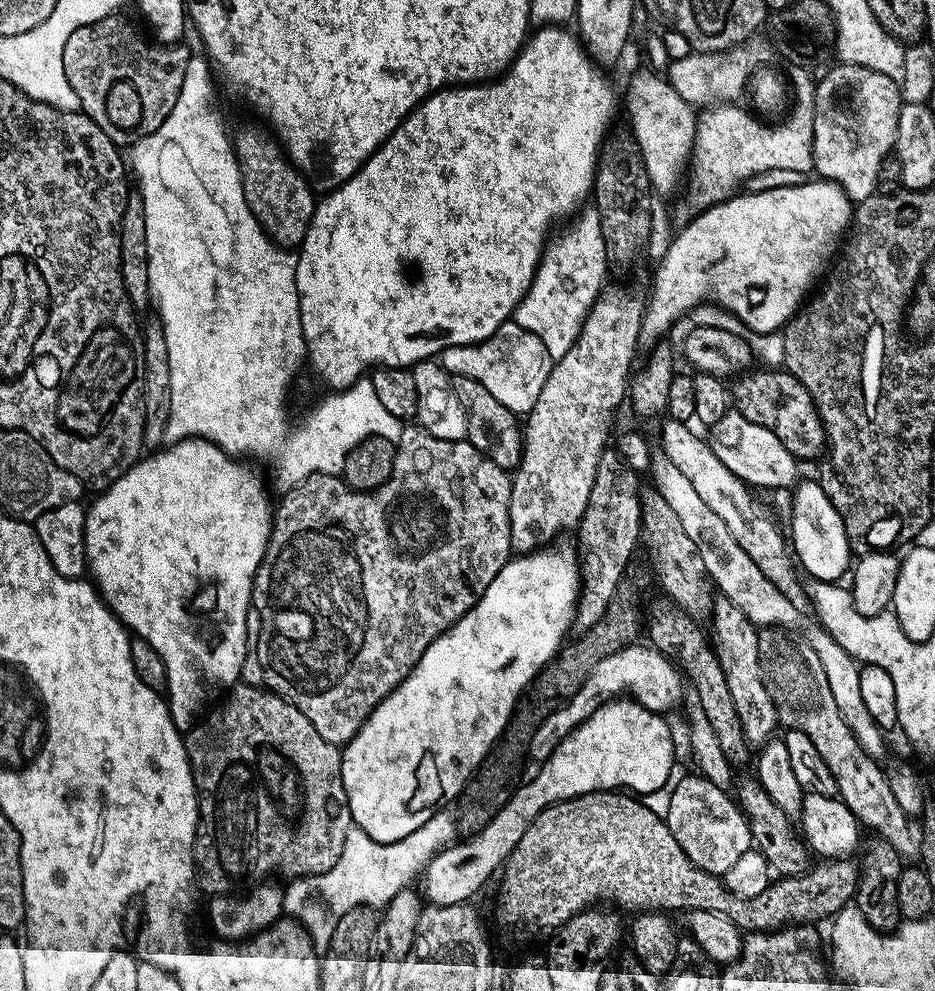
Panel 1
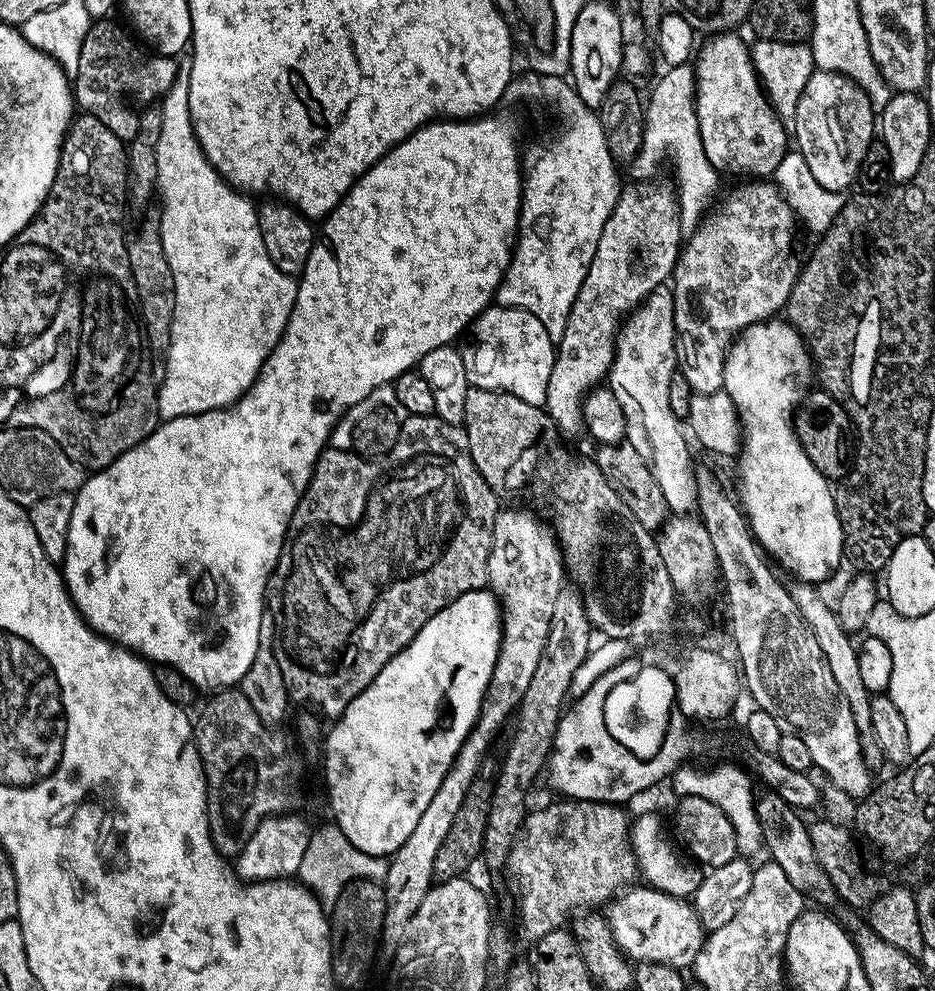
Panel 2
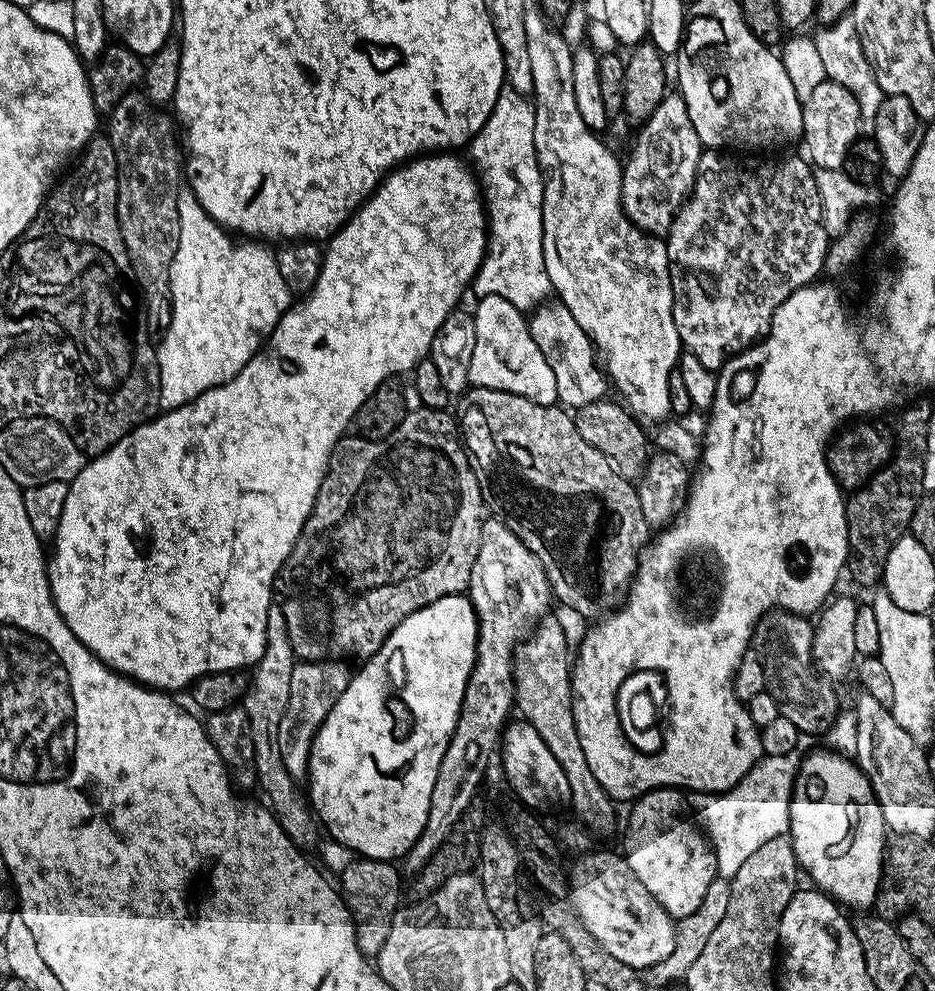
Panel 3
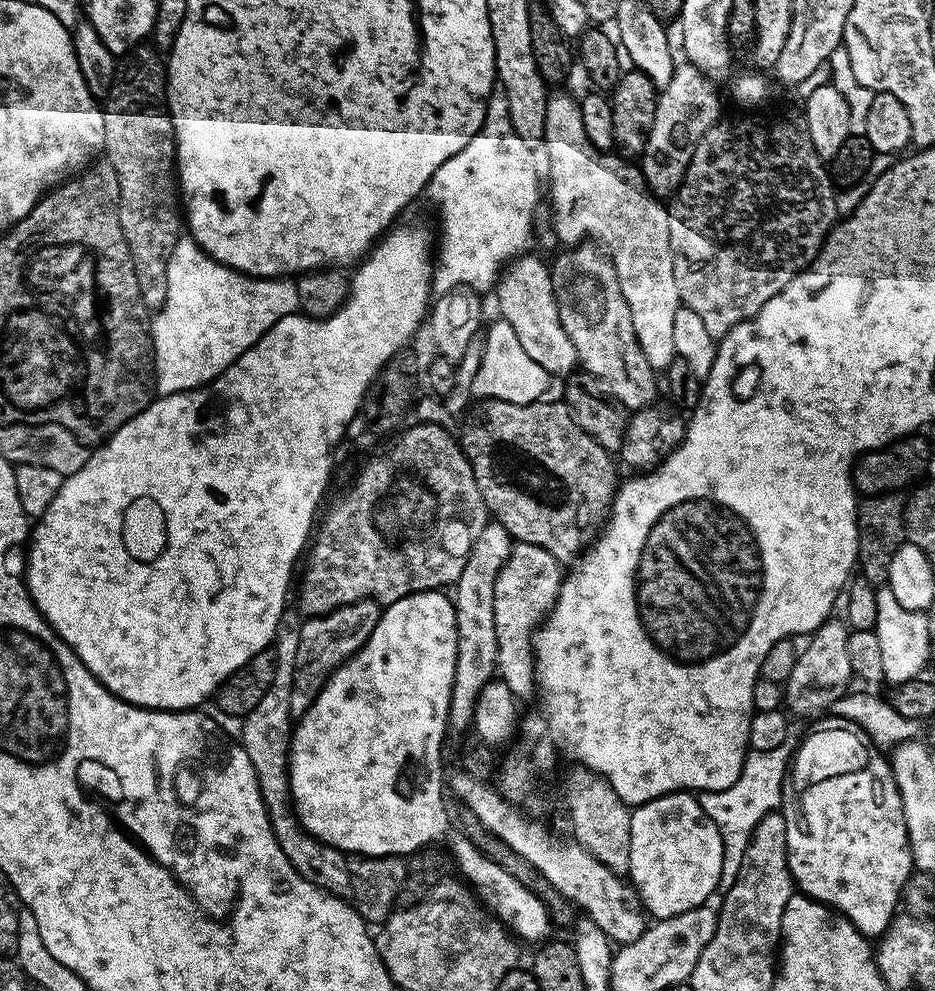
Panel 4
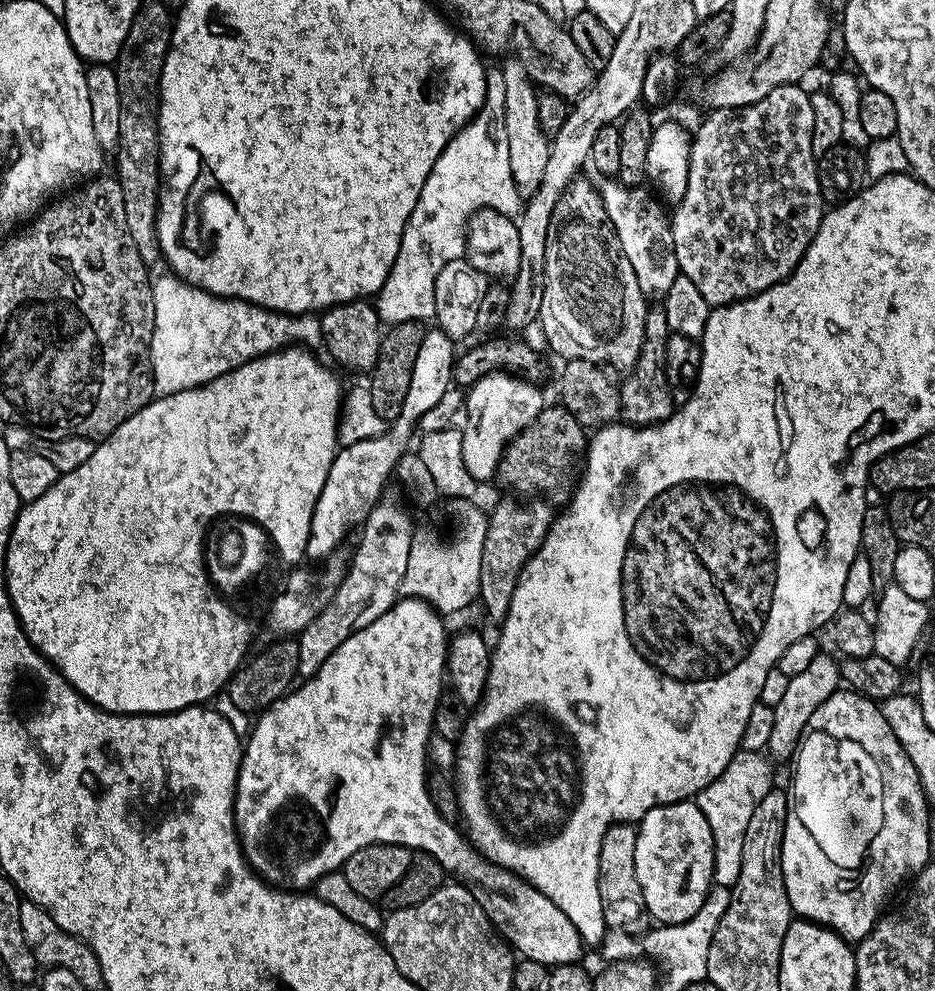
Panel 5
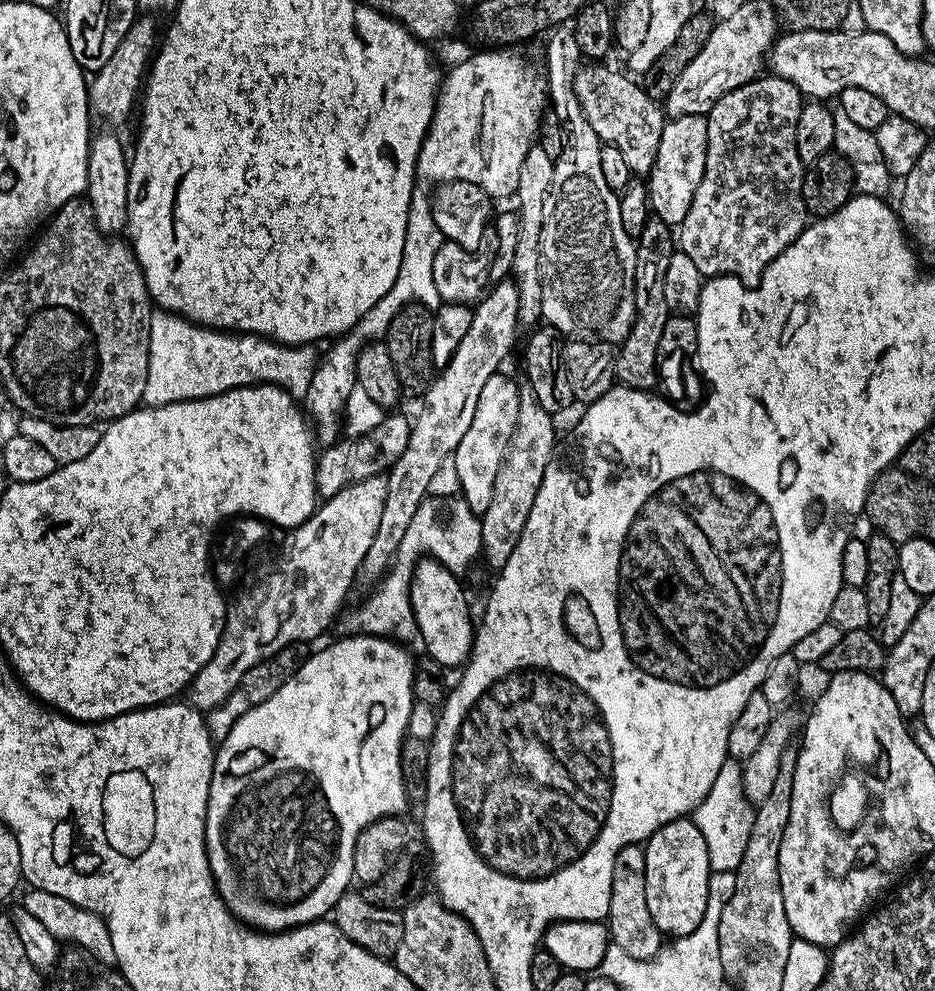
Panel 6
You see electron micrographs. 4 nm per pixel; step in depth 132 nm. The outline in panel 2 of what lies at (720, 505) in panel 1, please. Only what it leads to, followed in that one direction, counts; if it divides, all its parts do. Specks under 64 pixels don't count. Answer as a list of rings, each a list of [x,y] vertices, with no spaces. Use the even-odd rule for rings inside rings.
[[[792,582],[792,584],[787,585],[787,589],[794,598],[798,610],[803,614],[805,622],[810,626],[810,630],[816,639],[816,645],[820,647],[826,662],[830,666],[830,674],[834,674],[834,682],[838,682],[838,690],[842,690],[846,702],[850,702],[850,710],[854,714],[854,722],[857,728],[861,730],[871,729],[870,706],[872,701],[866,686],[862,686],[862,677],[858,670],[858,658],[856,657],[857,645],[854,643],[853,637],[840,625],[840,619],[836,616],[835,611],[826,607],[825,603],[818,598],[813,585]]]

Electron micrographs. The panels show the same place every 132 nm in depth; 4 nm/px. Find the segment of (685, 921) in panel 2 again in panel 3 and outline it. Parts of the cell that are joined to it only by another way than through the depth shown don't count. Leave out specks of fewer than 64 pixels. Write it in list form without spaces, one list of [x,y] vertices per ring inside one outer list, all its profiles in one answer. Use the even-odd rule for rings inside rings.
[[[588,850],[573,868],[570,868],[570,897],[576,905],[574,911],[586,930],[626,966],[647,970],[658,962],[670,958],[676,945],[677,921],[638,882],[638,874],[630,870],[627,859],[616,852]]]

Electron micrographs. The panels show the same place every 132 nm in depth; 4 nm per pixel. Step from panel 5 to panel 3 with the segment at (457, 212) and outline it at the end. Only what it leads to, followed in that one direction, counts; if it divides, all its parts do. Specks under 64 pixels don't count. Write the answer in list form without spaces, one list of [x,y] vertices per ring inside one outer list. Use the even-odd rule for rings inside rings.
[[[507,86],[500,89],[498,102],[490,110],[490,118],[478,130],[470,145],[471,163],[480,181],[484,206],[488,214],[488,248],[484,251],[484,261],[476,271],[470,288],[477,297],[497,296],[506,298],[514,307],[532,310],[547,301],[552,292],[552,283],[546,274],[542,258],[542,198],[544,197],[544,173],[534,150],[534,114],[536,105],[525,93]]]

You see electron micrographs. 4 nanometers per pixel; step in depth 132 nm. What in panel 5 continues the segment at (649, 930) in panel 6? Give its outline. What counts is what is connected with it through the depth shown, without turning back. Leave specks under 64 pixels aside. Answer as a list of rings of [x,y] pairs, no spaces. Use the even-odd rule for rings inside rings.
[[[632,822],[622,824],[612,824],[606,830],[602,838],[602,850],[598,858],[598,894],[602,898],[602,910],[604,911],[605,929],[616,932],[625,932],[628,936],[636,936],[639,932],[644,932],[650,925],[648,907],[642,898],[642,886],[638,886],[638,878],[634,870],[634,846],[638,846],[637,825]]]

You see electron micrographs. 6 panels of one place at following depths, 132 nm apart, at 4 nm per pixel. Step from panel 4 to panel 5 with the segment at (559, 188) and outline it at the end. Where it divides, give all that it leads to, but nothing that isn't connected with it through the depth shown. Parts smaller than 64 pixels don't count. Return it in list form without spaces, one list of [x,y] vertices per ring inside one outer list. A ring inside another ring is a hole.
[[[612,178],[605,179],[603,183],[598,188],[600,197],[618,234],[622,250],[626,258],[630,258],[630,266],[634,266],[638,286],[644,291],[645,297],[664,297],[674,278],[680,275],[672,237],[672,221],[669,213],[664,213],[665,205],[647,187],[627,188]]]

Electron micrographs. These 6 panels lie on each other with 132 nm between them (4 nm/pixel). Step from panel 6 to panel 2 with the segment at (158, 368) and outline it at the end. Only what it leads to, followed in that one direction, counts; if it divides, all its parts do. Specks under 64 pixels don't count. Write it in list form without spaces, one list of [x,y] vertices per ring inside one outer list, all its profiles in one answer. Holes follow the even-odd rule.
[[[180,66],[176,69],[176,80],[172,84],[172,89],[162,97],[162,111],[164,121],[162,122],[162,138],[158,138],[158,174],[156,183],[158,185],[158,200],[160,198],[164,205],[160,208],[158,214],[159,229],[161,234],[162,248],[165,250],[166,262],[169,263],[170,272],[174,278],[174,314],[172,333],[170,334],[169,350],[164,365],[164,380],[159,381],[158,391],[156,394],[156,410],[161,421],[182,418],[190,414],[202,414],[210,410],[219,408],[230,408],[235,405],[236,401],[244,395],[244,392],[256,380],[256,376],[264,369],[266,358],[278,346],[282,334],[286,330],[286,322],[294,310],[296,301],[297,281],[293,277],[282,274],[274,262],[270,262],[270,254],[266,254],[266,246],[262,246],[262,230],[258,226],[256,217],[258,208],[254,203],[251,204],[249,197],[245,193],[235,189],[227,180],[224,180],[218,174],[218,170],[206,158],[202,146],[196,137],[196,131],[190,118],[190,102],[188,101],[188,69]]]

